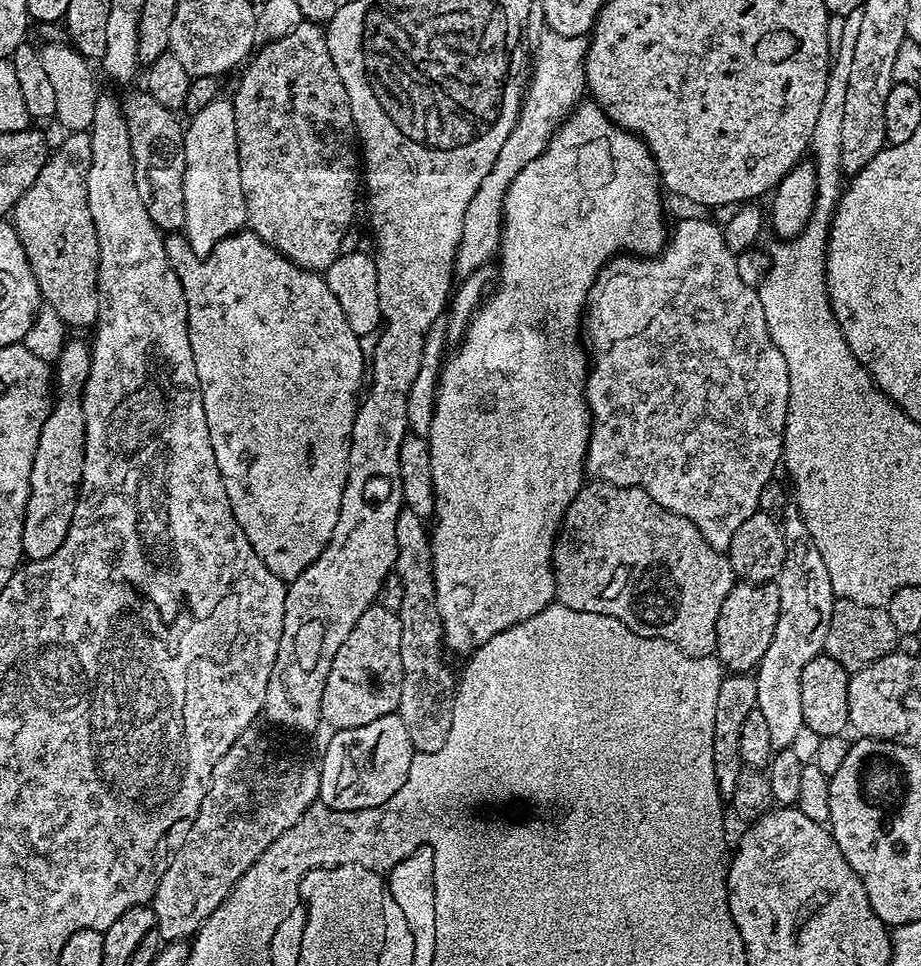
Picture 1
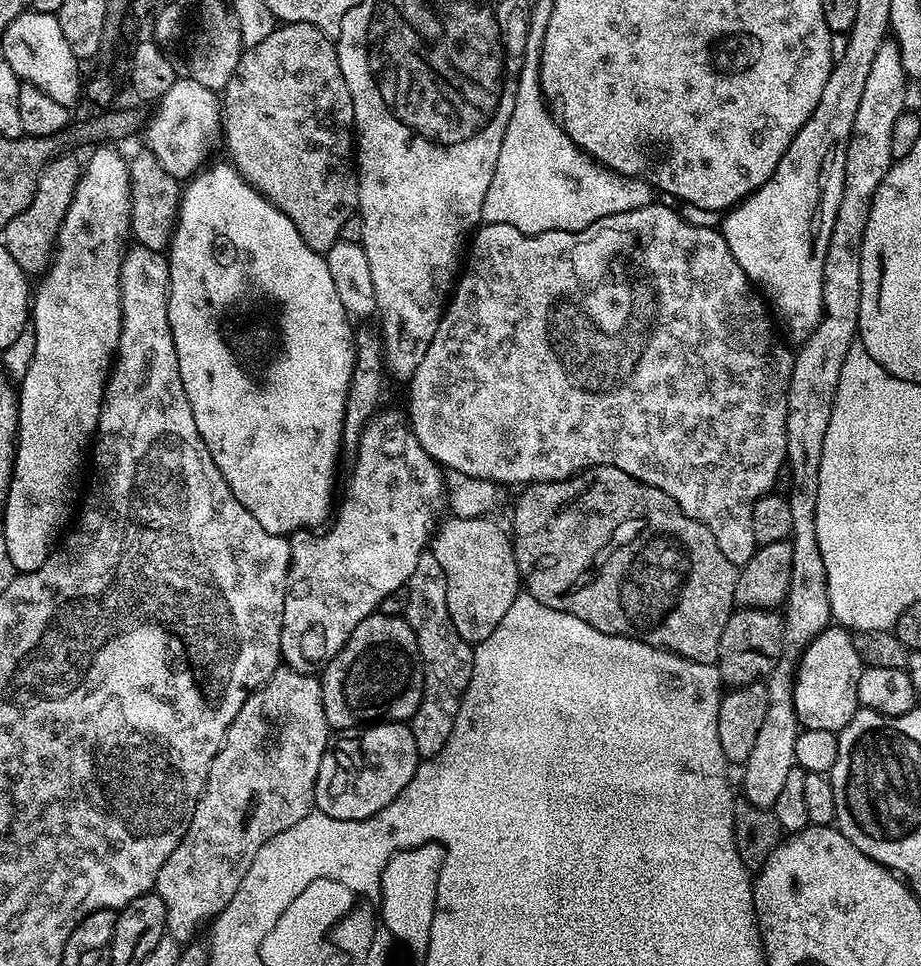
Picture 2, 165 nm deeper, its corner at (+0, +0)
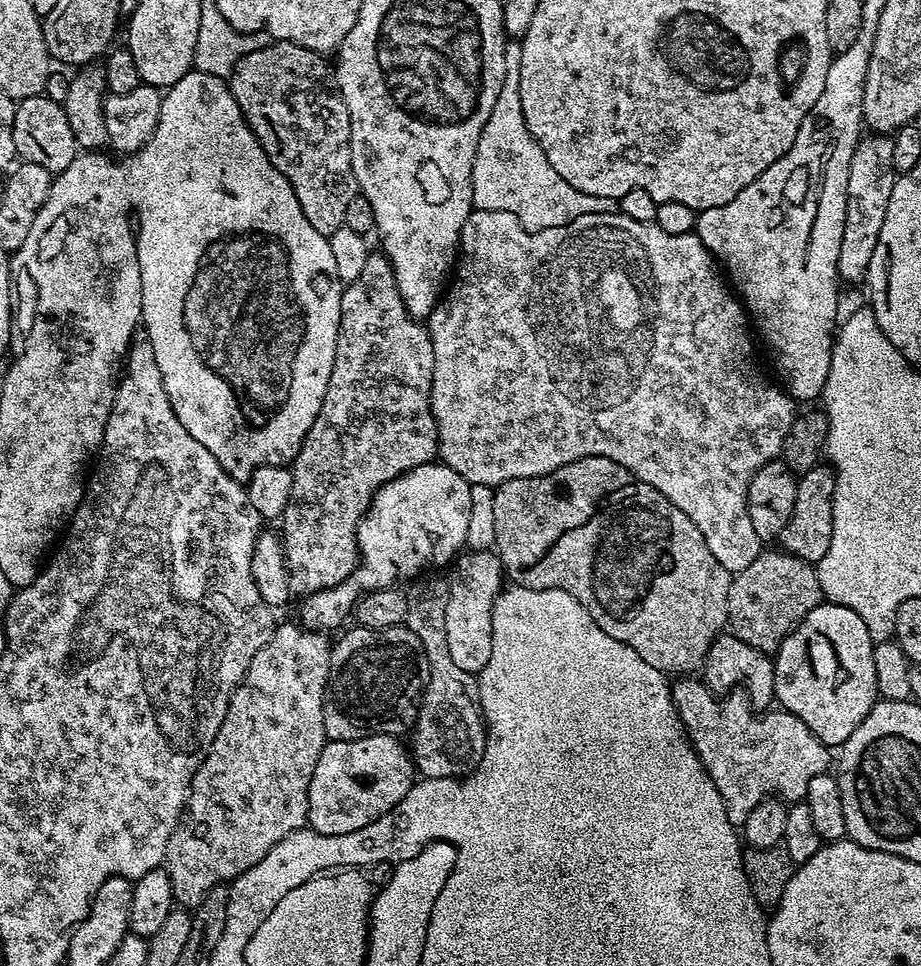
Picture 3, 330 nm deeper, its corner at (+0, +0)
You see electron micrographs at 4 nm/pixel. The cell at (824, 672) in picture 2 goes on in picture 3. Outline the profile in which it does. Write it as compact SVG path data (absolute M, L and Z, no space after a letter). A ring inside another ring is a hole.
M821 602L810 614L801 618L800 623L789 632L774 653L774 700L783 711L794 714L810 726L810 730L829 746L839 746L858 730L858 726L870 714L872 705L878 699L874 678L874 642L870 630L862 623L862 618L841 604Z

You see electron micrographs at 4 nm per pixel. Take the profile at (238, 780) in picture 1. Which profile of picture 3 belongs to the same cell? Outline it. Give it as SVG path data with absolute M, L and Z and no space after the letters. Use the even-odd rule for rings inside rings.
M296 622L293 624L281 623L270 638L270 642L266 642L266 646L262 646L262 650L254 656L248 667L248 672L240 681L236 691L232 693L226 710L226 718L222 718L222 726L210 746L202 766L194 774L192 788L188 792L186 811L180 823L176 825L174 834L170 834L170 842L164 855L164 864L168 869L170 886L172 887L172 898L179 907L185 910L197 909L210 889L227 885L235 880L246 870L250 870L255 864L262 862L262 858L266 858L268 851L278 842L282 842L282 838L286 838L290 833L297 832L298 829L307 825L310 778L314 774L314 766L318 766L318 758L328 740L324 725L324 698L328 690L328 667L332 657L332 644L324 636L327 635L323 631L303 627Z

